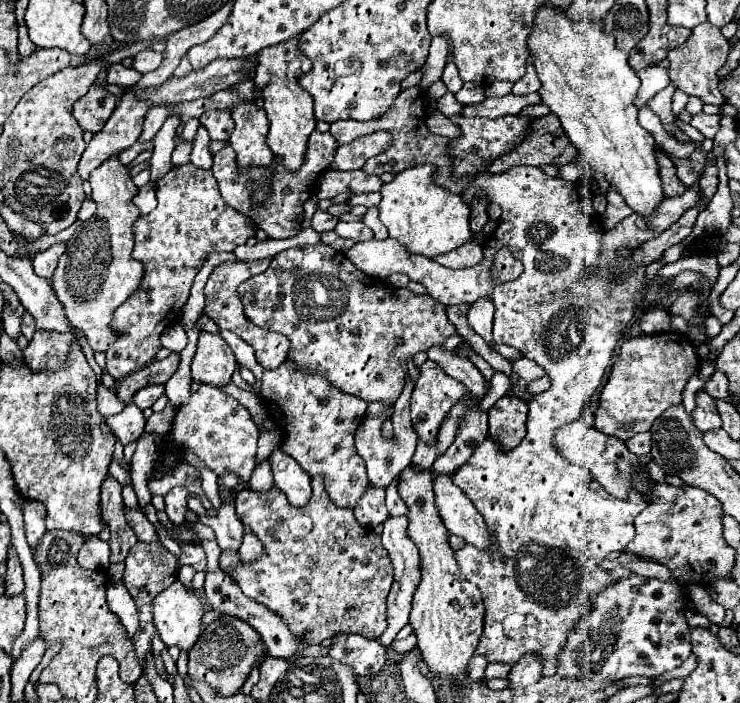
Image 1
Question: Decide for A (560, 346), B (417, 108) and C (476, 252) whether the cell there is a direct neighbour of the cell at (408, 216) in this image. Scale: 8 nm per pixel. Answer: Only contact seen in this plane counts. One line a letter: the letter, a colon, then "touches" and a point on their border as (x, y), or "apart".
A: touches (409, 251)
B: touches (431, 176)
C: touches (453, 249)

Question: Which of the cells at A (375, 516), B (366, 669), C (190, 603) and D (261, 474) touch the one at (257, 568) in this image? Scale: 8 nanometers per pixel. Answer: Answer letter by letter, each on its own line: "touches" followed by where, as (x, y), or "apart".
A: touches (359, 523)
B: touches (357, 634)
C: apart
D: touches (260, 491)

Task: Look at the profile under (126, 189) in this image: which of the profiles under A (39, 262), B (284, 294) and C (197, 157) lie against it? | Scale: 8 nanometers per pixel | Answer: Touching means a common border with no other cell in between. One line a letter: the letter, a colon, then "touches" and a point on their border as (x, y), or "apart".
A: touches (57, 261)
B: apart
C: apart

